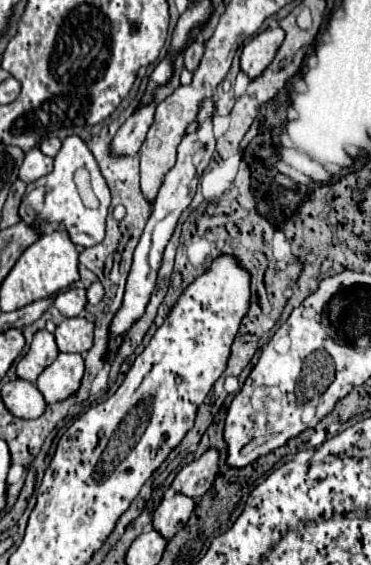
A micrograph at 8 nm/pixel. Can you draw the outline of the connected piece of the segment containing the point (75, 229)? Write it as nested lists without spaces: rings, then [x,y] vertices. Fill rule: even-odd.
[[[73,134],[73,136],[67,136],[63,140],[63,146],[55,156],[53,172],[27,186],[27,192],[25,192],[25,198],[21,202],[19,214],[21,214],[23,220],[27,218],[29,224],[31,222],[37,224],[43,234],[53,232],[53,230],[67,230],[77,246],[89,248],[89,246],[99,244],[103,240],[103,236],[105,236],[105,218],[107,218],[109,202],[111,202],[109,188],[105,186],[105,180],[103,180],[103,176],[101,176],[101,172],[97,168],[97,162],[95,162],[93,154],[89,152],[87,144],[79,136]],[[79,168],[85,168],[89,172],[91,186],[95,188],[95,194],[97,194],[97,200],[99,200],[97,208],[87,208],[83,204],[79,192],[77,192],[73,176],[75,176],[75,172]]]

